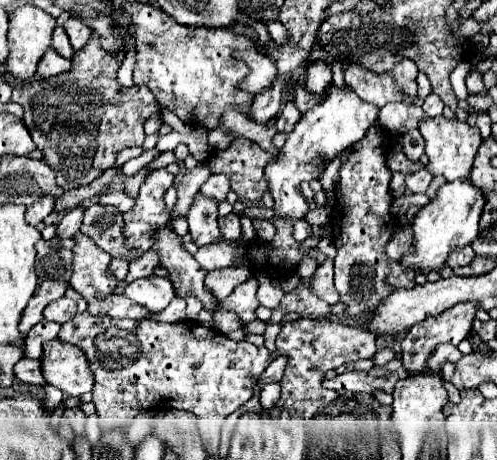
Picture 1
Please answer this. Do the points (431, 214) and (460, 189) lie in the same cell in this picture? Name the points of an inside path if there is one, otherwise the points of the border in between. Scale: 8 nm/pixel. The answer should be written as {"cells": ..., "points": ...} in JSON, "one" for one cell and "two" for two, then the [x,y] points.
{"cells":"one","points":[[445,199]]}

